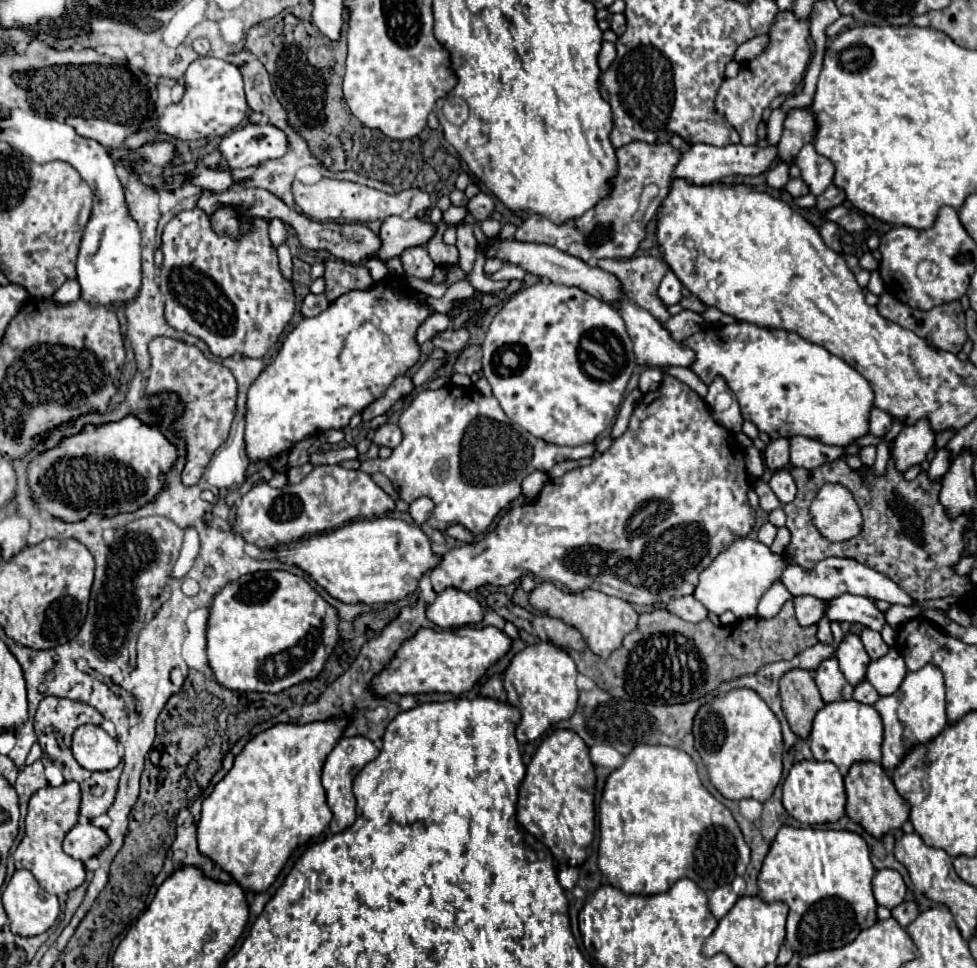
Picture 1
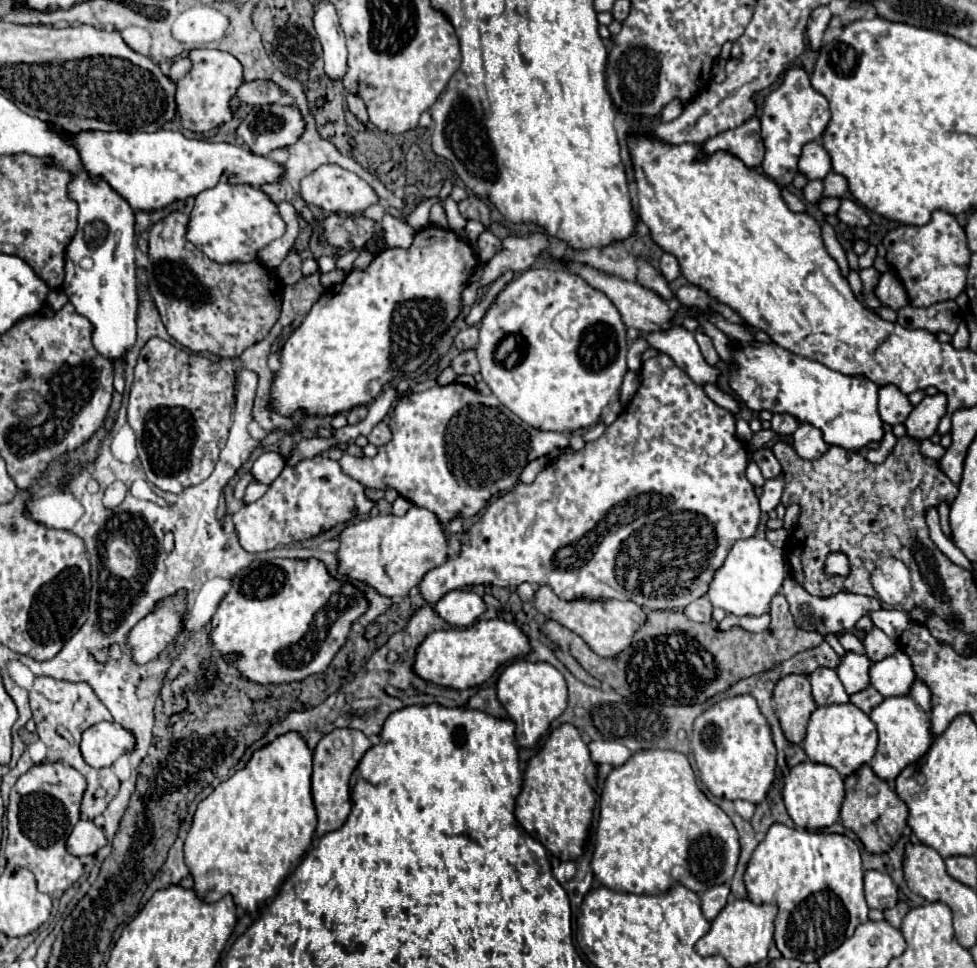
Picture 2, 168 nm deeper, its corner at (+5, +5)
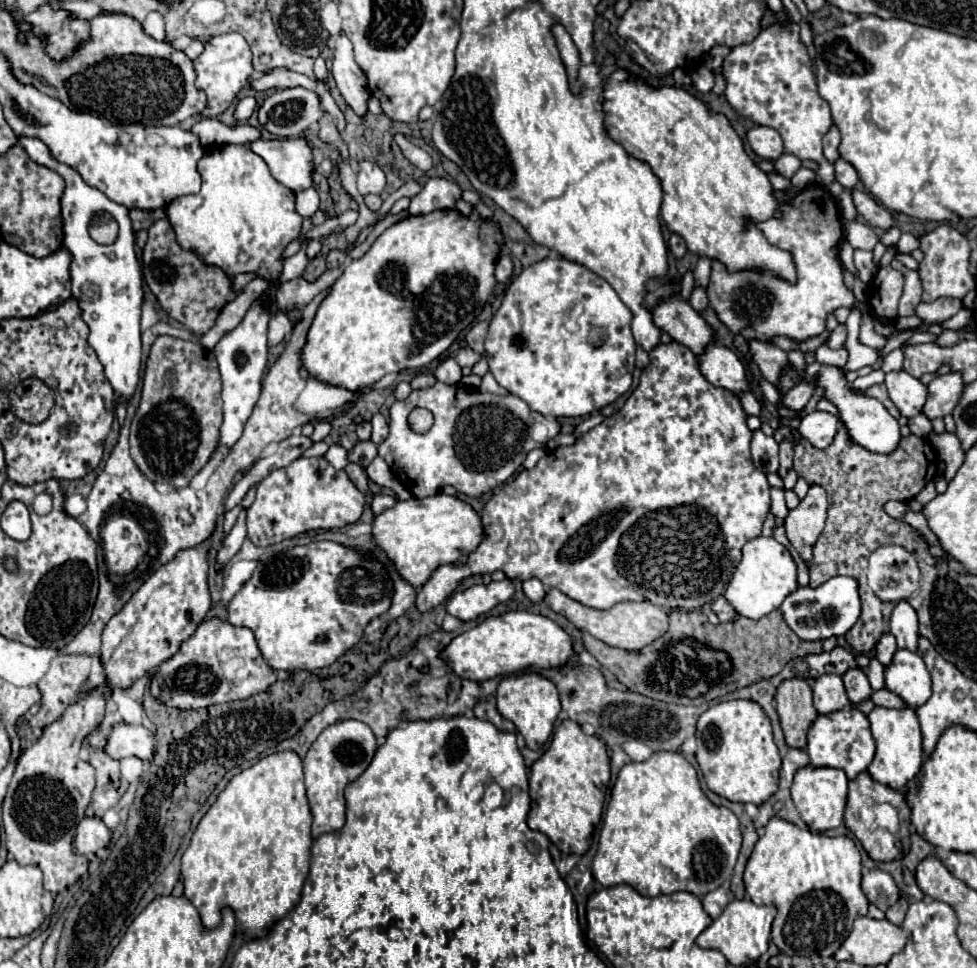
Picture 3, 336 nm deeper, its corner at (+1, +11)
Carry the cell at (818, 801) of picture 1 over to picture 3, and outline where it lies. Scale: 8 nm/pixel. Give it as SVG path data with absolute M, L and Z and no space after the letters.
M808 764L802 770L798 770L798 774L794 774L790 792L792 792L792 800L800 818L810 826L810 830L824 832L842 824L844 808L846 808L846 794L848 794L848 778L844 770Z

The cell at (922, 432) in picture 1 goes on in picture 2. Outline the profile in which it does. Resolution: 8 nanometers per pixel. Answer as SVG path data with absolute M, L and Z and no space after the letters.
M938 392L934 396L924 396L924 400L910 412L906 424L908 436L914 436L918 440L930 438L936 428L940 418L946 414L946 394Z

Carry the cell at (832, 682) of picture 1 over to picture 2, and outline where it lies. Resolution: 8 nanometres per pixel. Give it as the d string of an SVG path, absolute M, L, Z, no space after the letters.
M816 668L810 674L812 684L812 698L816 706L830 706L830 704L846 704L848 694L832 668Z

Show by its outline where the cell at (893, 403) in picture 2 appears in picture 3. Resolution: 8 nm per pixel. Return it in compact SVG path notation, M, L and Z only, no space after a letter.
M900 370L900 372L888 372L884 382L888 388L890 400L896 404L896 408L900 410L902 416L914 418L922 412L928 390L918 378Z

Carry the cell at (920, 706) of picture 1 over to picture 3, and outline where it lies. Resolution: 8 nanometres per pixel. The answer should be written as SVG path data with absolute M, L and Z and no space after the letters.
M876 706L868 714L868 720L870 720L872 736L876 740L876 756L874 756L872 764L868 766L868 772L870 772L870 776L876 782L904 792L906 790L906 782L912 780L920 772L922 762L924 762L922 734L920 734L920 724L918 724L916 708L890 710L890 708Z

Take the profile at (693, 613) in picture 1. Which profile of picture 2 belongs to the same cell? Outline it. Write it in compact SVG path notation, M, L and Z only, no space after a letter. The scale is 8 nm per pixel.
M702 596L698 600L694 600L694 604L686 606L686 616L694 622L702 622L702 624L708 624L712 620L712 602L708 600L708 596Z

